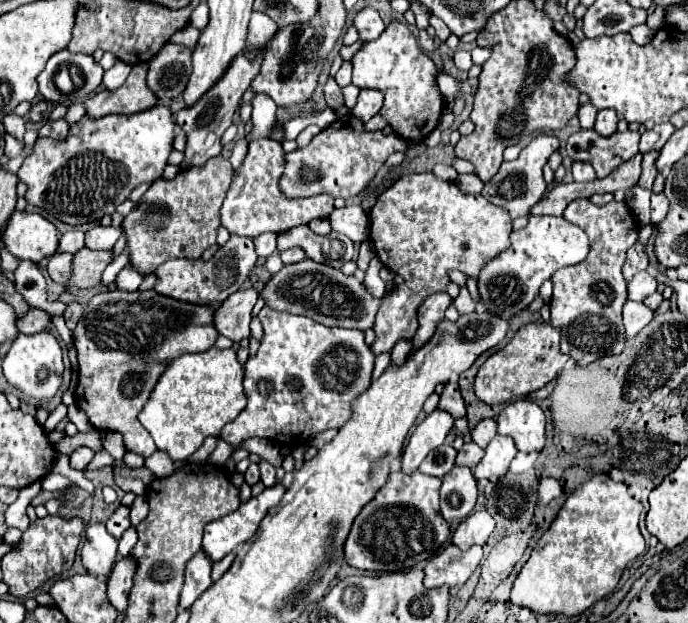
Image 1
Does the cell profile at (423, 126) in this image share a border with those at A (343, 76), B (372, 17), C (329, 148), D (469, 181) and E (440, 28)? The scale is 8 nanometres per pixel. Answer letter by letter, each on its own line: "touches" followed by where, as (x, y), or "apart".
A: touches (351, 72)
B: touches (377, 36)
C: touches (401, 136)
D: apart
E: apart

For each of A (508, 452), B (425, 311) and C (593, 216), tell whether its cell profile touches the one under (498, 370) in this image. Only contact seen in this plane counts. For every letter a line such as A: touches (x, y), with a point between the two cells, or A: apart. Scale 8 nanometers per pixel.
A: apart
B: apart
C: touches (559, 339)

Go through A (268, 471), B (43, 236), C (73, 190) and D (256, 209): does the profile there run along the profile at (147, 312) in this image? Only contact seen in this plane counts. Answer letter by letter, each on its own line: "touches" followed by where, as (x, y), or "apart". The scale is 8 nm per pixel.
A: apart
B: apart
C: apart
D: apart

